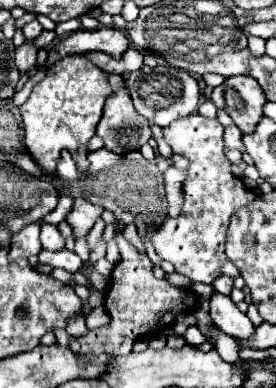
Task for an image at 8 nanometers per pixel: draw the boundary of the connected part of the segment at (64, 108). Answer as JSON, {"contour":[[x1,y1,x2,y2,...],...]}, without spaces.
{"contour":[[83,55,63,57,47,69,47,75,33,87,29,99,19,107,25,131,25,149,43,173,55,175,55,161,63,149,73,155,77,169,87,173,87,143,95,135,95,127,101,119,103,103,109,93,111,87,107,83,107,73]]}

